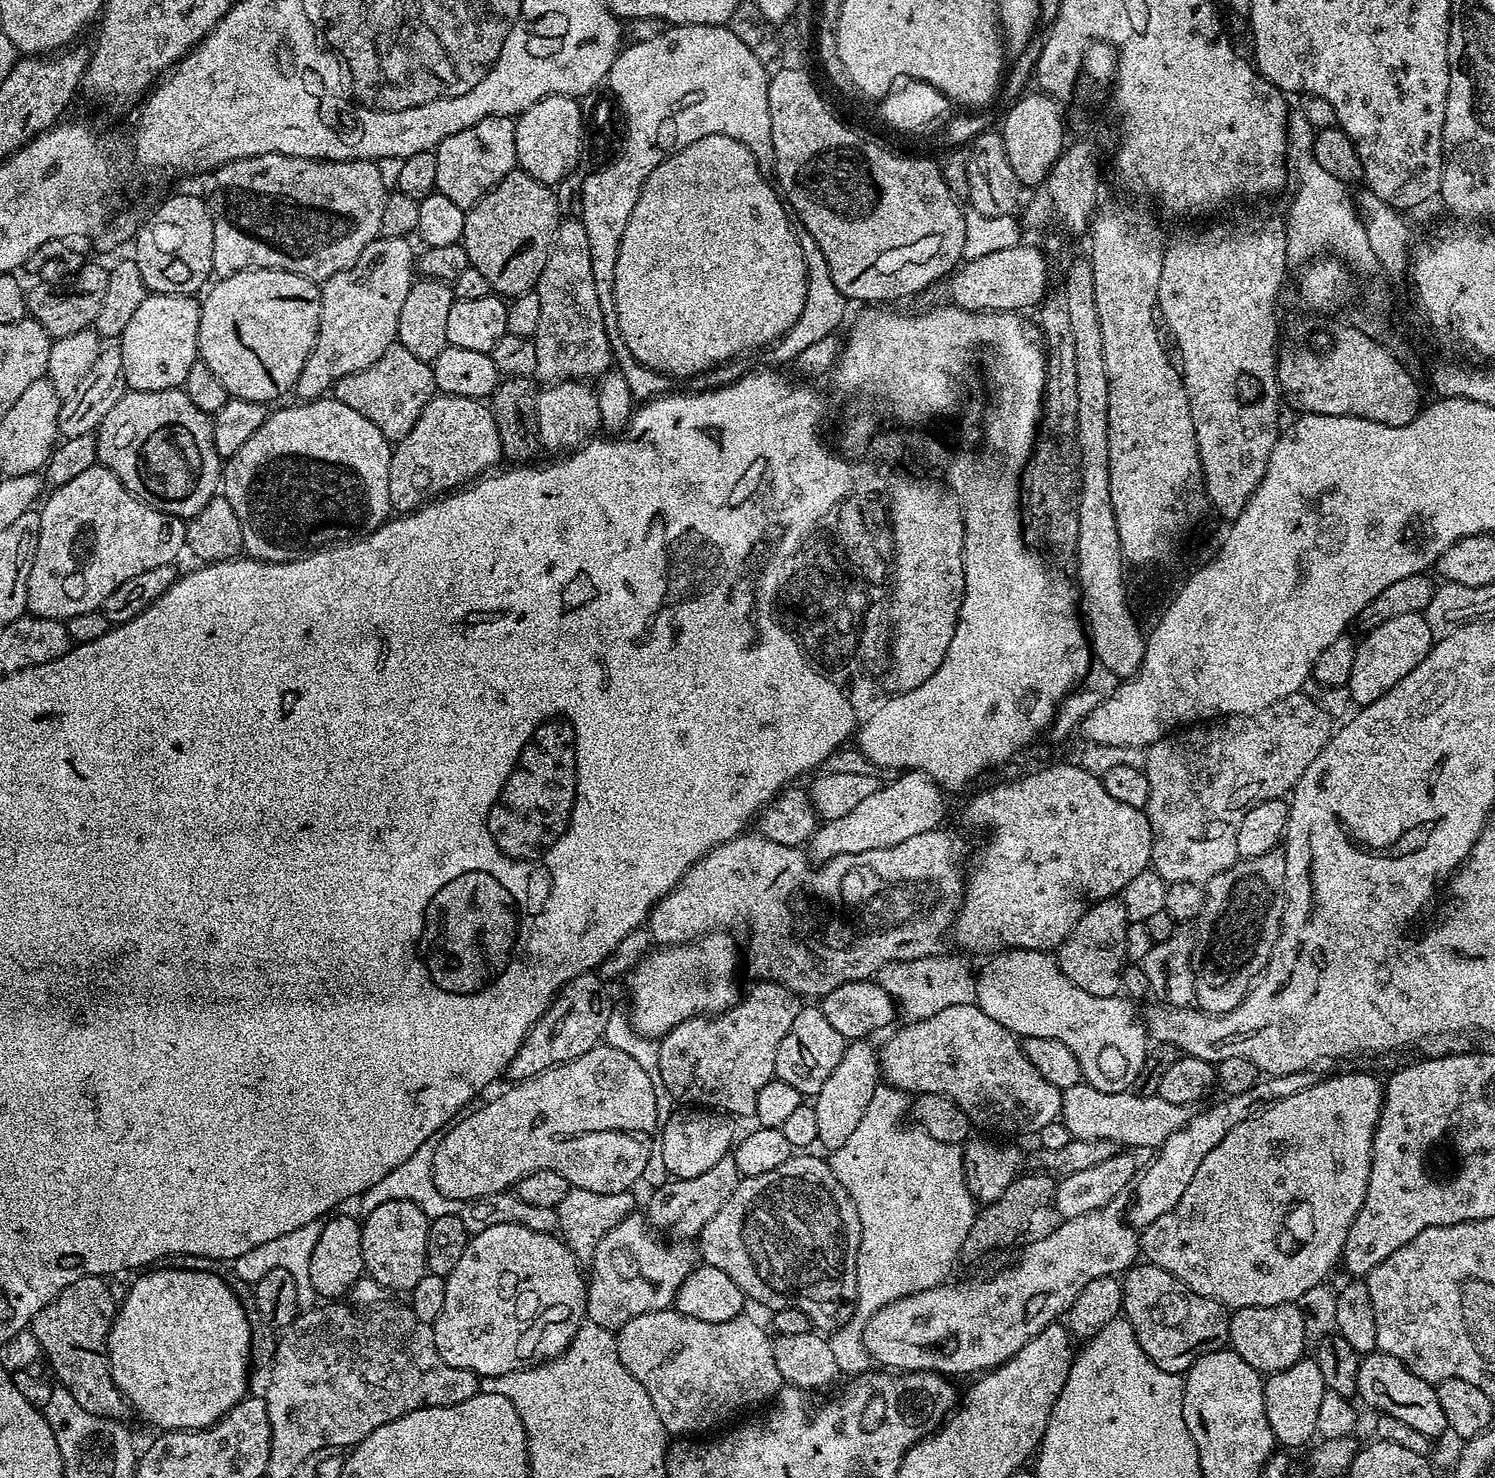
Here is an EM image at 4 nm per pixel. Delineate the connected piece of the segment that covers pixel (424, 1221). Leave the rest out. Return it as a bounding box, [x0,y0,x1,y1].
[362,1202,430,1293]

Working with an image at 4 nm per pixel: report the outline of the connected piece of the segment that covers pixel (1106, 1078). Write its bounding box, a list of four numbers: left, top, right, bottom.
[975,948,1150,1092]

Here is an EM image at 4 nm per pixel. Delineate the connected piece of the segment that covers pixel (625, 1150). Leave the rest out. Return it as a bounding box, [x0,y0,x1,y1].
[432,1042,658,1202]

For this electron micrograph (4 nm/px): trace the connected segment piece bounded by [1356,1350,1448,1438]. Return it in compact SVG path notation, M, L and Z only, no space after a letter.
M1379 1350L1367 1353L1360 1361L1358 1370L1358 1386L1356 1387L1359 1399L1364 1399L1377 1413L1398 1418L1398 1422L1406 1422L1406 1426L1414 1426L1429 1438L1445 1435L1448 1432L1446 1414L1442 1414L1442 1406L1438 1403L1438 1394L1435 1387L1428 1381L1418 1378L1398 1358Z

